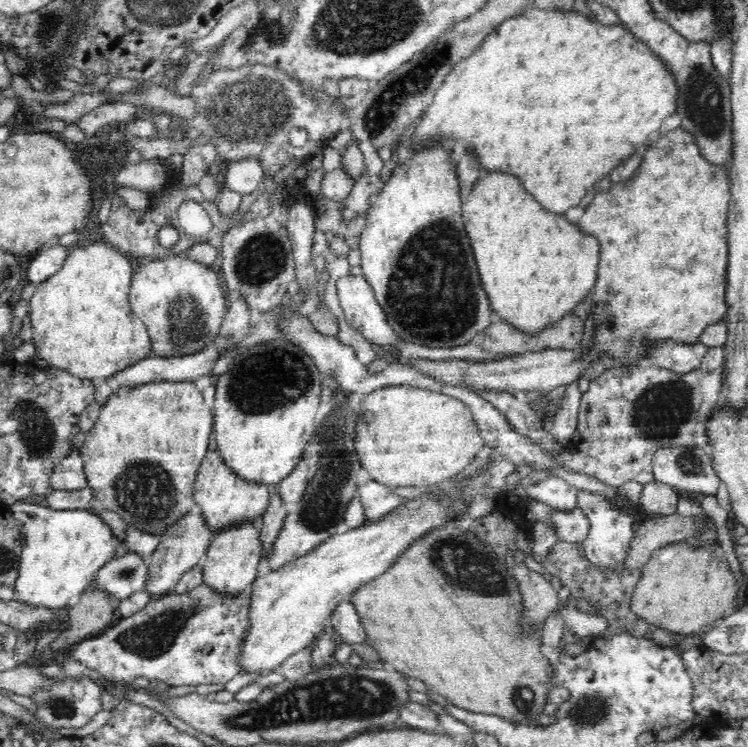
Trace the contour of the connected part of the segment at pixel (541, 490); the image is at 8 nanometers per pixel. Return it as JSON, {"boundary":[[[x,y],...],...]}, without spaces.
{"boundary":[[[548,477],[538,485],[530,485],[526,488],[529,500],[536,499],[548,504],[556,511],[569,511],[577,507],[577,495],[579,491],[570,487],[565,480],[556,477]]]}

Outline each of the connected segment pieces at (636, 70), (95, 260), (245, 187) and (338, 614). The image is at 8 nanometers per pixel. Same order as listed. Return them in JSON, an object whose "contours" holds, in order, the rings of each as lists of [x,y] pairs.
{"contours":[[[[530,8],[528,12],[518,17],[507,18],[499,24],[490,34],[486,35],[482,44],[474,49],[474,52],[455,64],[452,72],[446,76],[444,84],[434,94],[434,100],[428,106],[426,112],[417,121],[414,134],[408,144],[420,144],[434,140],[448,140],[452,144],[463,143],[466,149],[475,150],[482,162],[484,171],[492,171],[492,168],[502,168],[504,172],[518,172],[522,176],[522,182],[534,196],[538,196],[538,202],[542,202],[550,212],[566,212],[569,208],[578,206],[582,196],[606,174],[610,174],[618,164],[622,164],[628,156],[640,154],[644,156],[648,150],[648,140],[652,134],[656,134],[662,128],[662,122],[672,116],[678,110],[678,96],[680,85],[676,75],[670,71],[668,63],[654,51],[646,41],[636,38],[636,35],[622,23],[605,26],[580,12],[573,10],[560,10],[546,8]]],[[[100,240],[68,250],[62,268],[46,282],[38,284],[30,300],[29,316],[36,354],[46,363],[81,380],[98,382],[114,377],[118,372],[152,356],[147,326],[132,314],[129,288],[136,262]]],[[[242,158],[229,163],[225,186],[242,194],[260,190],[261,180],[265,177],[264,164],[261,163],[258,158]]],[[[342,600],[332,612],[329,624],[342,637],[346,644],[367,644],[365,628],[352,601]]]]}

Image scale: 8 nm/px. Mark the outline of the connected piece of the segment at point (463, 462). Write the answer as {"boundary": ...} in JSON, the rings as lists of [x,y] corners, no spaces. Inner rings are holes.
{"boundary":[[[409,385],[368,393],[355,420],[355,451],[372,480],[386,487],[434,486],[458,476],[486,449],[470,407],[454,398]]]}

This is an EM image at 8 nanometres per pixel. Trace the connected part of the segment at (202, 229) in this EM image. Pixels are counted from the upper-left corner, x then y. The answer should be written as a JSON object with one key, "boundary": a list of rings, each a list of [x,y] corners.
{"boundary":[[[194,200],[182,201],[177,208],[177,217],[182,229],[188,236],[204,238],[213,228],[212,217],[202,203]]]}

